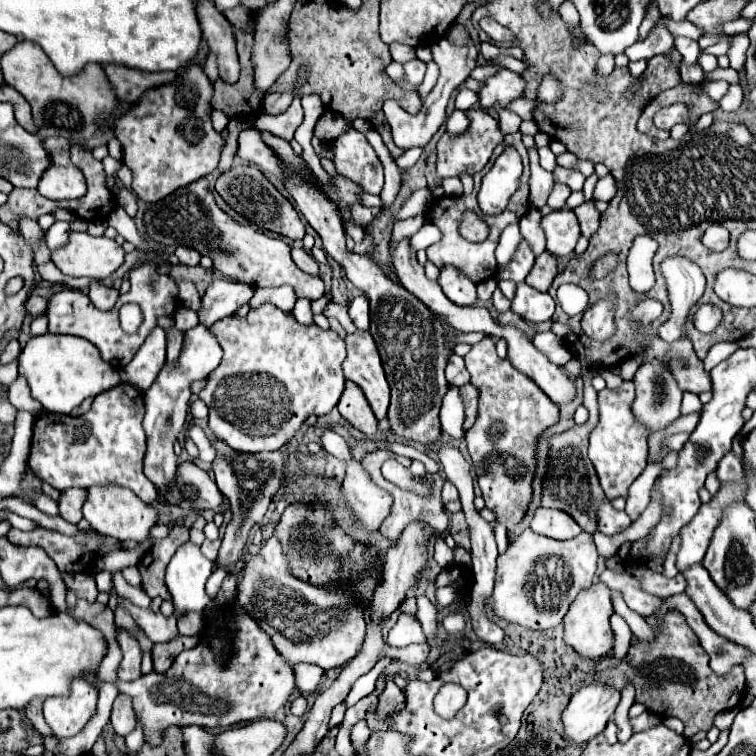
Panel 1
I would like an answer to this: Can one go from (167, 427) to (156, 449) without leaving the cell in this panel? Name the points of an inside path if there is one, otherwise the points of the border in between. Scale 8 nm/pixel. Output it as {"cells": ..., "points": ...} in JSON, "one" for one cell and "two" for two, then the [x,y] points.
{"cells":"one","points":[[156,435]]}

